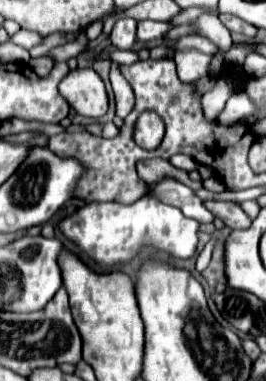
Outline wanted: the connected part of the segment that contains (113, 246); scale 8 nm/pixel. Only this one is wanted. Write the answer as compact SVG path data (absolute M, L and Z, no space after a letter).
M144 195L132 205L88 203L60 223L62 233L84 253L106 265L116 265L136 257L140 247L150 245L170 253L176 259L188 259L196 251L200 223L182 215L180 209L160 203L154 195Z

